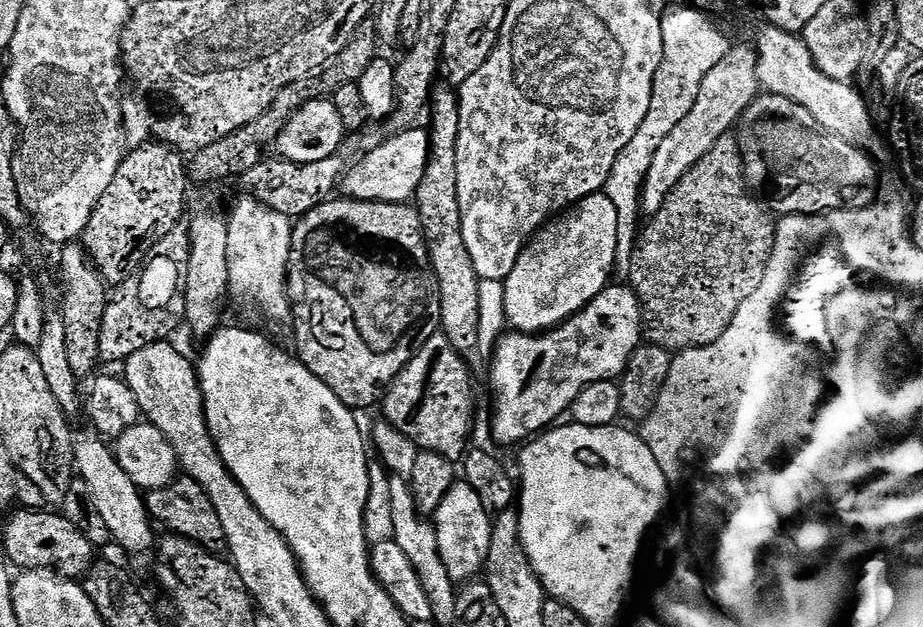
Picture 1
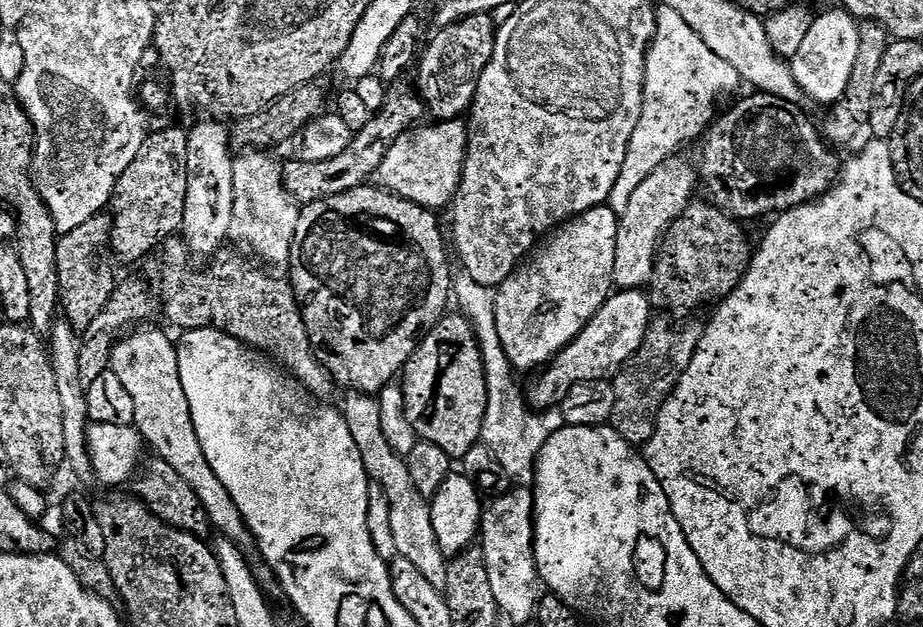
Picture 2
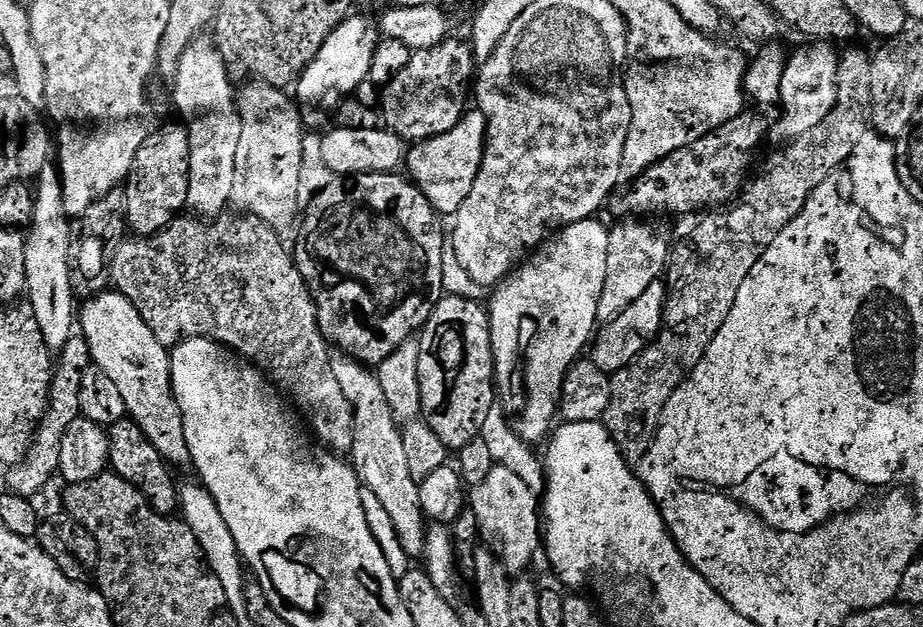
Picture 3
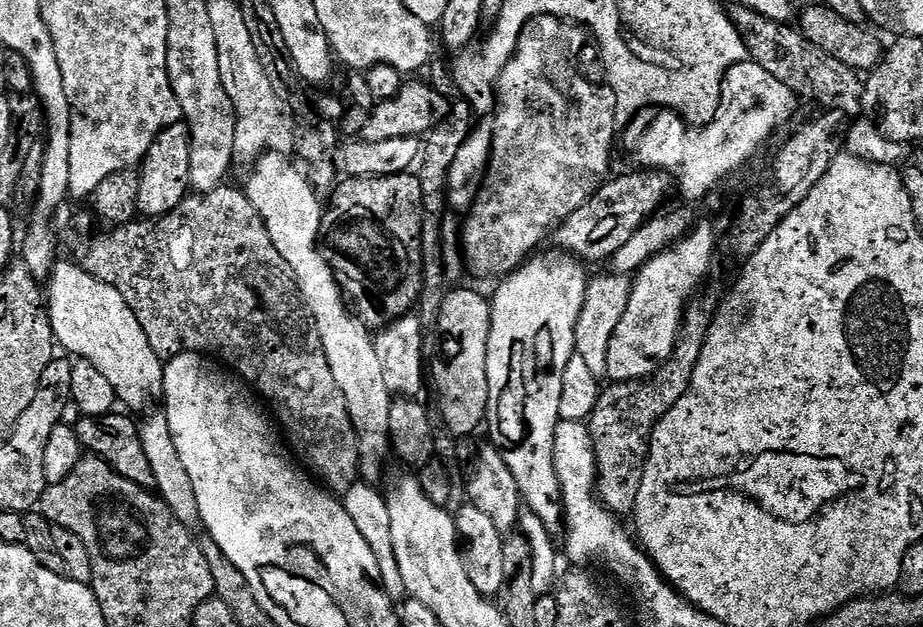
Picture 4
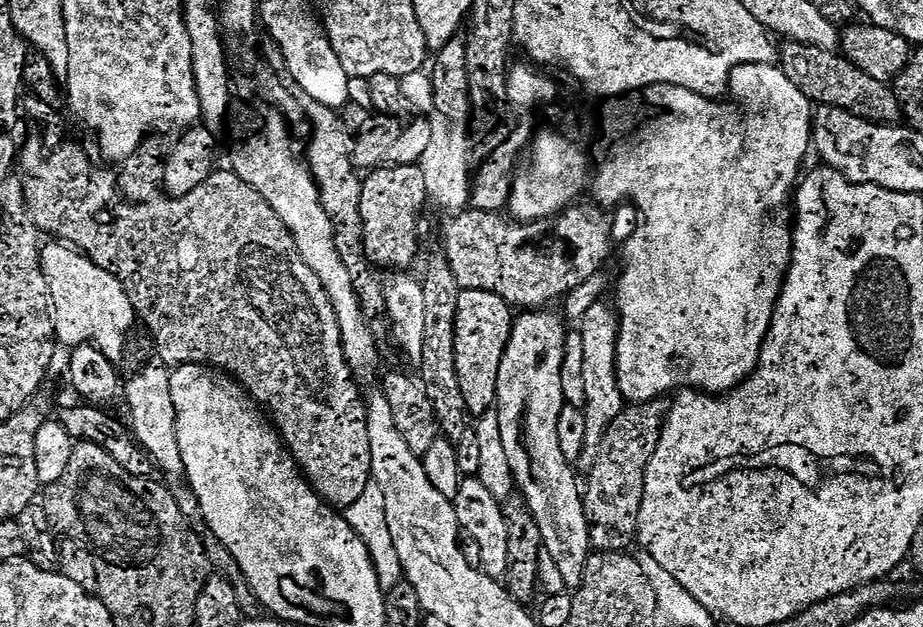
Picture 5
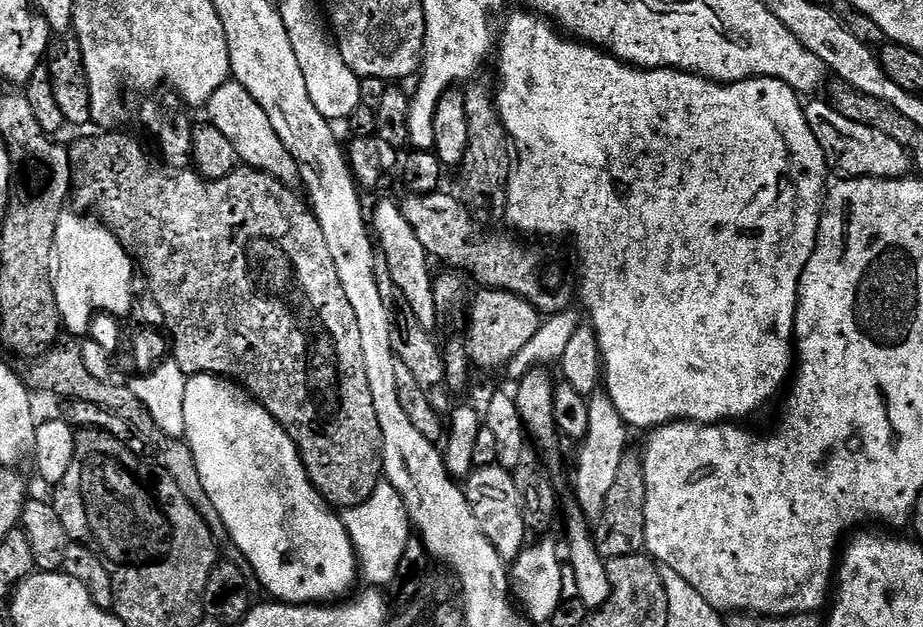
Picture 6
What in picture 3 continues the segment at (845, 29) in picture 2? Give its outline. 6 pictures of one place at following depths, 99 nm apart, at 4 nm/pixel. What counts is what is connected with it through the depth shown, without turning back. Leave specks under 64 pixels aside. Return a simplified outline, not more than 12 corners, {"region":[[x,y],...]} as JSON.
{"region":[[815,41],[785,61],[778,122],[785,145],[818,126],[837,98],[839,53]]}

